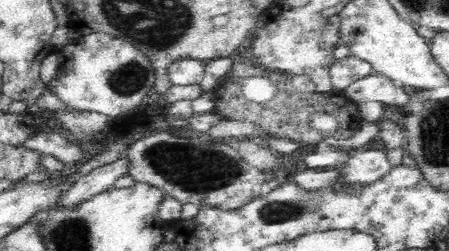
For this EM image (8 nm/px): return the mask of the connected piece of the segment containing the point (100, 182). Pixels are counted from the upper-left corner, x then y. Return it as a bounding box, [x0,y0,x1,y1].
[53,156,130,208]

